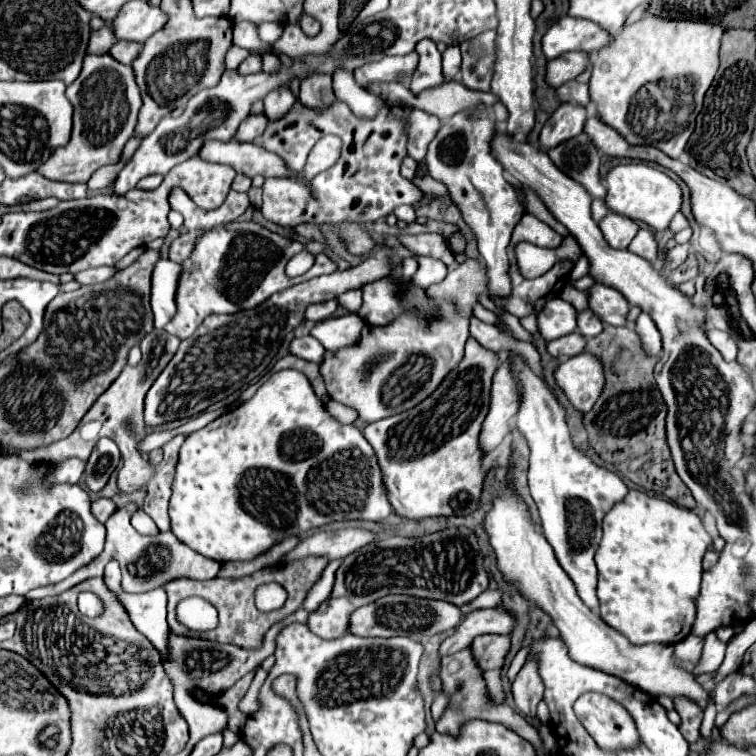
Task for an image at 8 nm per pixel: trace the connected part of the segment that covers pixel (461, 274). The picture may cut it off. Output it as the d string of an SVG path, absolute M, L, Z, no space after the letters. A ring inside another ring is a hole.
M467 259L463 265L451 269L441 283L427 289L427 295L439 303L439 319L423 321L423 317L401 315L387 327L363 327L355 345L347 345L333 351L325 351L319 371L323 375L327 393L331 399L357 411L359 419L373 423L391 415L409 411L427 399L439 383L461 363L463 347L469 339L471 307L477 303L477 295L485 291L487 275L481 261ZM377 355L381 363L367 369L367 359ZM367 371L367 379L363 373Z

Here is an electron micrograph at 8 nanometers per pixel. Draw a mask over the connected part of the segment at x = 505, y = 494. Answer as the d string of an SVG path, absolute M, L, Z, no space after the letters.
M507 463L505 473L501 473L501 489L493 497L493 507L485 513L483 529L489 537L489 545L495 551L497 569L503 575L503 579L517 587L517 591L527 599L533 601L541 611L545 611L555 627L561 633L561 639L565 641L569 655L573 661L601 669L605 673L611 673L633 687L639 687L651 697L687 697L693 703L699 703L699 707L707 709L709 705L709 691L697 683L695 675L681 665L677 665L673 657L673 645L661 645L661 643L649 643L649 645L631 645L619 631L613 627L607 627L603 619L591 611L583 601L579 599L571 579L559 567L555 553L551 551L547 539L531 521L527 503L517 495L513 487L513 465Z

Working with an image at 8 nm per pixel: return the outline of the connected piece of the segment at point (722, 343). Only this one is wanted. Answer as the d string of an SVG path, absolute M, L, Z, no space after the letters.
M707 327L705 331L707 331L707 339L711 339L711 345L717 347L717 351L723 355L725 361L733 361L737 357L737 345L731 339L731 335L719 329L711 329L711 327Z

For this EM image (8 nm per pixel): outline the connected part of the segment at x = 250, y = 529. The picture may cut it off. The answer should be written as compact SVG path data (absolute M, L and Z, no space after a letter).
M295 369L273 373L243 407L187 435L181 449L169 505L171 531L219 563L253 559L285 535L297 537L331 521L383 521L393 511L373 447L355 425L337 423L317 399L309 379Z

